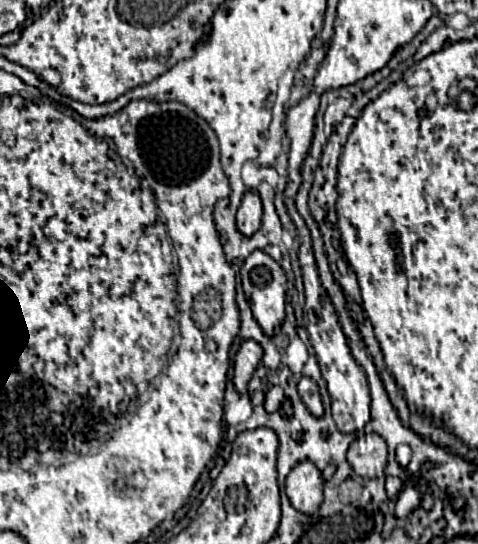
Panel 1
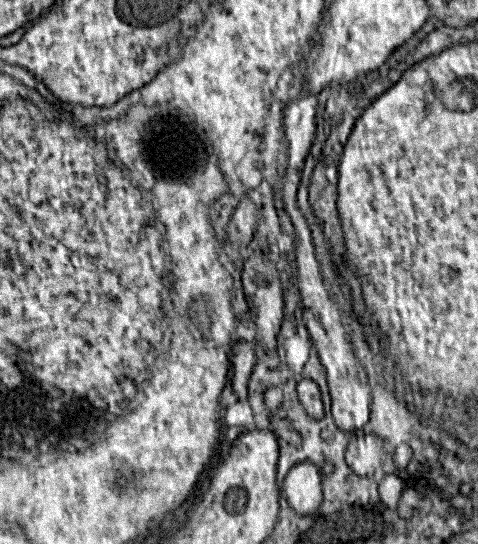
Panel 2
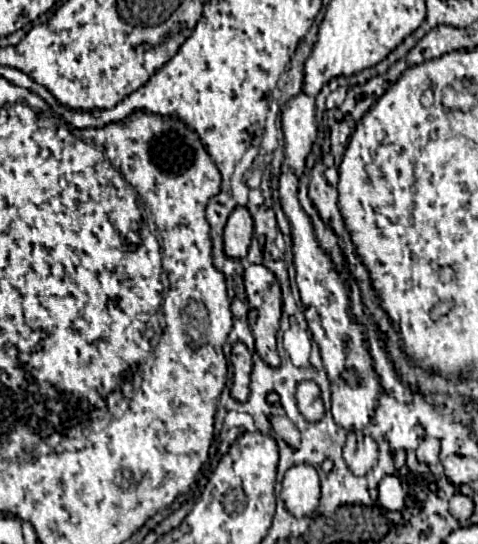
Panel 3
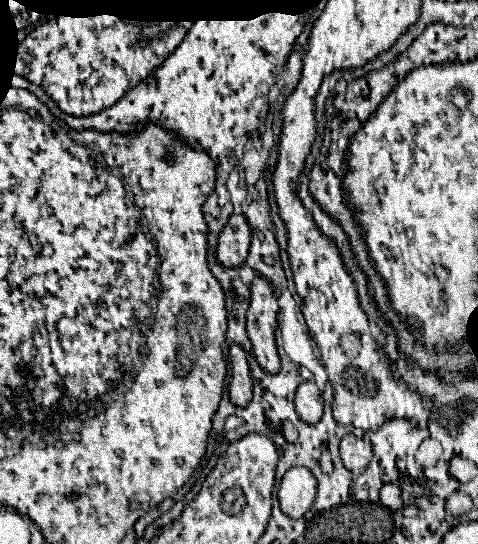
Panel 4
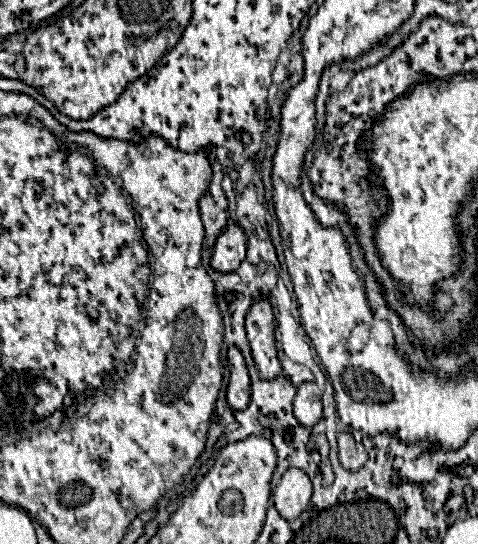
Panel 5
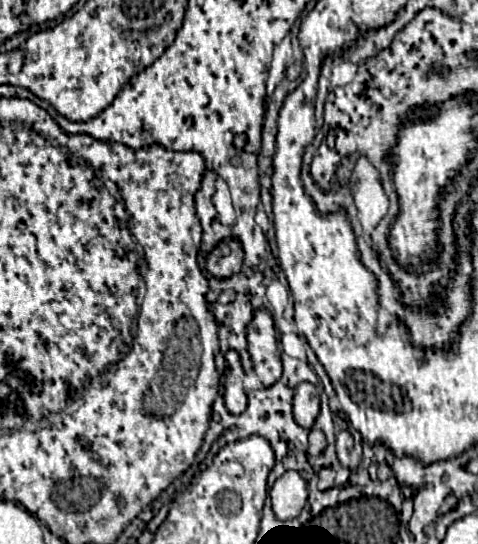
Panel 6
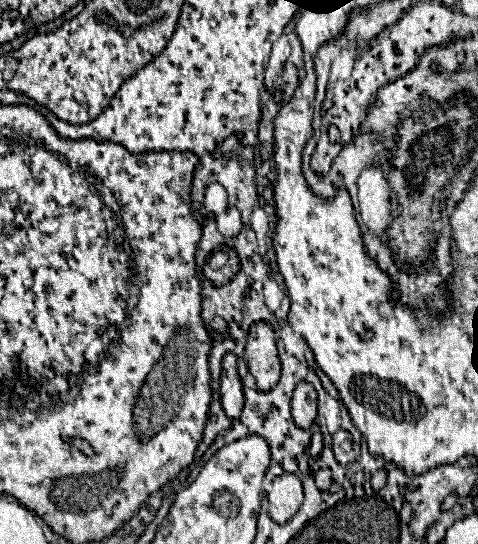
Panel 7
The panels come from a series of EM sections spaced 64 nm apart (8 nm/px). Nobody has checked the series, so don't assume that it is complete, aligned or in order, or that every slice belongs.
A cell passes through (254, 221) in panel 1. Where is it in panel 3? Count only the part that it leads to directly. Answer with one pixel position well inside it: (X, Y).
(240, 229)

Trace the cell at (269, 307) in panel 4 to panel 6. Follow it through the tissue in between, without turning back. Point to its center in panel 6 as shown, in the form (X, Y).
(262, 347)

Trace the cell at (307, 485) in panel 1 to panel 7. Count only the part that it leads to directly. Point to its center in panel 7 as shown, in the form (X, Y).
(286, 496)

